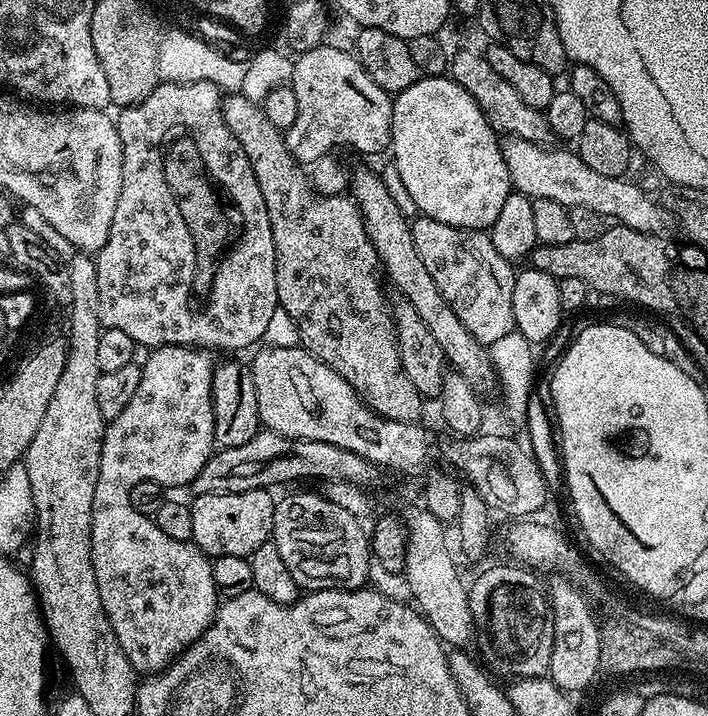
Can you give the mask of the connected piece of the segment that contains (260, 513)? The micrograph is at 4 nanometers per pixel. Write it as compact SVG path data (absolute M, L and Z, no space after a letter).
M259 488L242 494L206 494L197 496L190 507L194 514L191 541L209 558L217 556L251 557L258 546L269 543L276 500L271 491Z

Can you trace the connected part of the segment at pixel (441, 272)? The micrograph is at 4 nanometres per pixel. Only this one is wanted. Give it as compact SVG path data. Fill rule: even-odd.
M423 214L411 221L414 234L414 247L418 249L418 258L430 270L442 298L454 306L454 314L462 318L466 330L474 334L486 346L506 338L515 329L514 322L514 282L516 272L513 265L498 250L494 250L491 235L484 230L455 228L446 226Z

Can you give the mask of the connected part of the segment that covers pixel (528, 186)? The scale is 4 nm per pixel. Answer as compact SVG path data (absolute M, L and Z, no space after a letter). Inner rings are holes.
M509 136L501 143L500 149L515 191L533 200L554 198L554 202L569 210L586 206L602 217L613 216L617 225L639 232L664 234L668 227L673 227L674 217L663 203L657 197L655 200L650 193L643 192L638 185L631 184L628 178L598 174L598 170L590 170L575 151L548 147L517 136Z

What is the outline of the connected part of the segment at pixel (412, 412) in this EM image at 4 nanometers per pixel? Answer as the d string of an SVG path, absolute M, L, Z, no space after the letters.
M228 94L223 97L222 107L226 124L230 126L234 138L238 138L238 146L242 146L246 150L246 158L250 158L252 179L262 190L262 198L266 202L266 214L270 214L270 230L274 234L274 250L276 251L278 305L286 310L287 316L294 318L296 329L300 335L300 344L311 356L318 358L326 366L330 366L330 370L334 370L342 378L346 378L346 382L350 382L350 386L354 391L364 399L366 407L374 409L380 416L385 416L391 420L419 421L421 419L420 411L423 410L426 400L425 397L418 394L418 390L414 390L414 382L410 382L410 378L406 378L406 370L402 370L400 347L396 345L396 322L393 313L390 311L390 304L388 308L387 302L384 301L384 288L380 285L380 278L382 282L380 269L382 263L379 257L376 256L376 250L371 241L368 240L366 226L359 206L357 206L351 195L322 196L312 187L312 181L305 165L298 163L294 158L294 154L290 154L290 150L284 141L284 132L276 128L274 122L270 122L270 118L266 118L263 107L259 103L250 101L249 98L241 94Z

